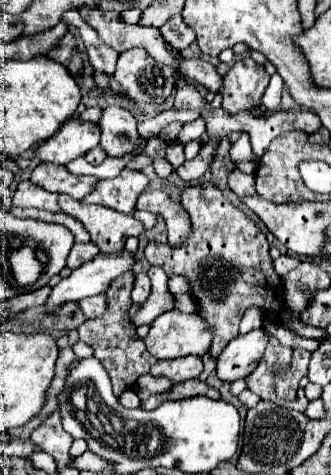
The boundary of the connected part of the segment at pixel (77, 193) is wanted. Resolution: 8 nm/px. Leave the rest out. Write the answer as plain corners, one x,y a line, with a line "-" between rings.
40,163
30,175
30,181
36,185
42,185
46,191
54,193
66,193
74,199
86,197
90,189
94,189
94,183
98,183
96,177
78,177
66,169
66,165
54,165
54,163

